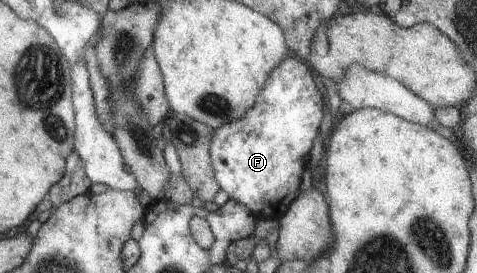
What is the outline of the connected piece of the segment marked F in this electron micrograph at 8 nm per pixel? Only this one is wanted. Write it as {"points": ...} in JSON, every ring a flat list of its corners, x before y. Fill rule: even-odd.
{"points":[[295,55,287,56,270,74,256,104,240,120,213,130,210,156,214,167,214,176,230,199,245,204,259,218,280,219,292,201,299,196,301,175,309,161,309,151,315,137,319,135,319,125,323,119,323,101,309,67]]}

